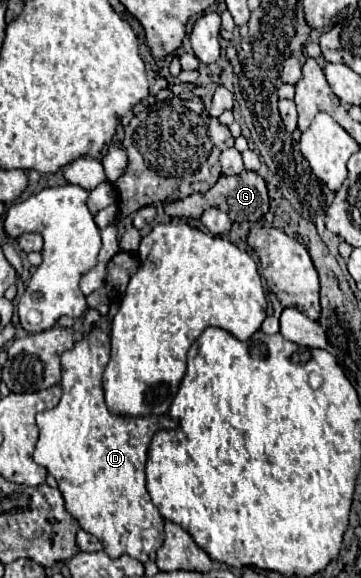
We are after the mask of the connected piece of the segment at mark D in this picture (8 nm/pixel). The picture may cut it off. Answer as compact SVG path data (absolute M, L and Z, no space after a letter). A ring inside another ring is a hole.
M93 328L83 340L79 340L73 350L61 354L61 370L63 370L63 396L61 402L53 410L45 410L37 414L39 426L39 442L33 452L33 460L43 466L51 476L55 476L59 490L65 498L67 510L77 518L83 530L97 536L111 558L119 558L121 554L129 554L139 562L155 560L155 552L161 546L161 528L163 518L159 510L153 506L147 490L145 490L145 458L147 448L155 432L163 428L175 428L175 422L169 416L119 416L113 414L103 396L101 376L103 368L109 360L109 334L101 328Z

